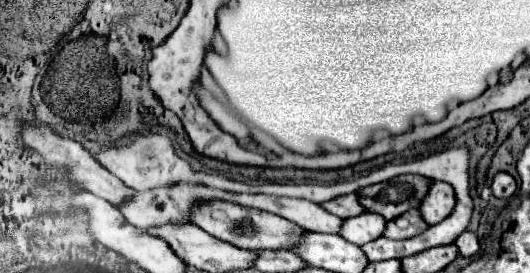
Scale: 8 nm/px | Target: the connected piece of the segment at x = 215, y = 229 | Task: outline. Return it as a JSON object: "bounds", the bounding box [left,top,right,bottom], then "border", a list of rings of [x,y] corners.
{"bounds":[193,201,303,251],"border":[[[211,201],[211,203],[203,203],[197,205],[193,209],[193,223],[199,225],[203,231],[207,231],[209,235],[221,239],[221,241],[231,241],[231,245],[241,247],[241,249],[253,249],[253,251],[265,251],[265,249],[285,249],[291,251],[299,245],[301,237],[303,237],[303,227],[279,217],[279,215],[271,215],[267,211],[261,209],[251,209],[251,207],[241,207],[241,205],[233,205],[233,203],[225,203],[225,201]]]}

